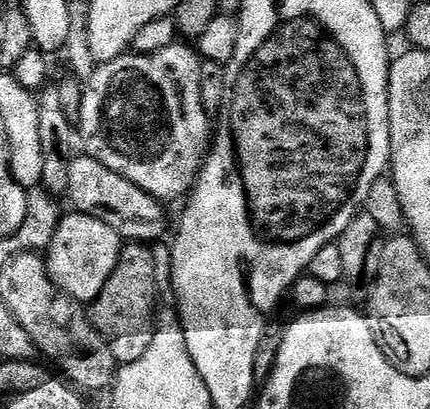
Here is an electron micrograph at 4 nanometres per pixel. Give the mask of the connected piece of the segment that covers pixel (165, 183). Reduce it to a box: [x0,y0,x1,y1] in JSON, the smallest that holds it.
[77,41,213,201]

